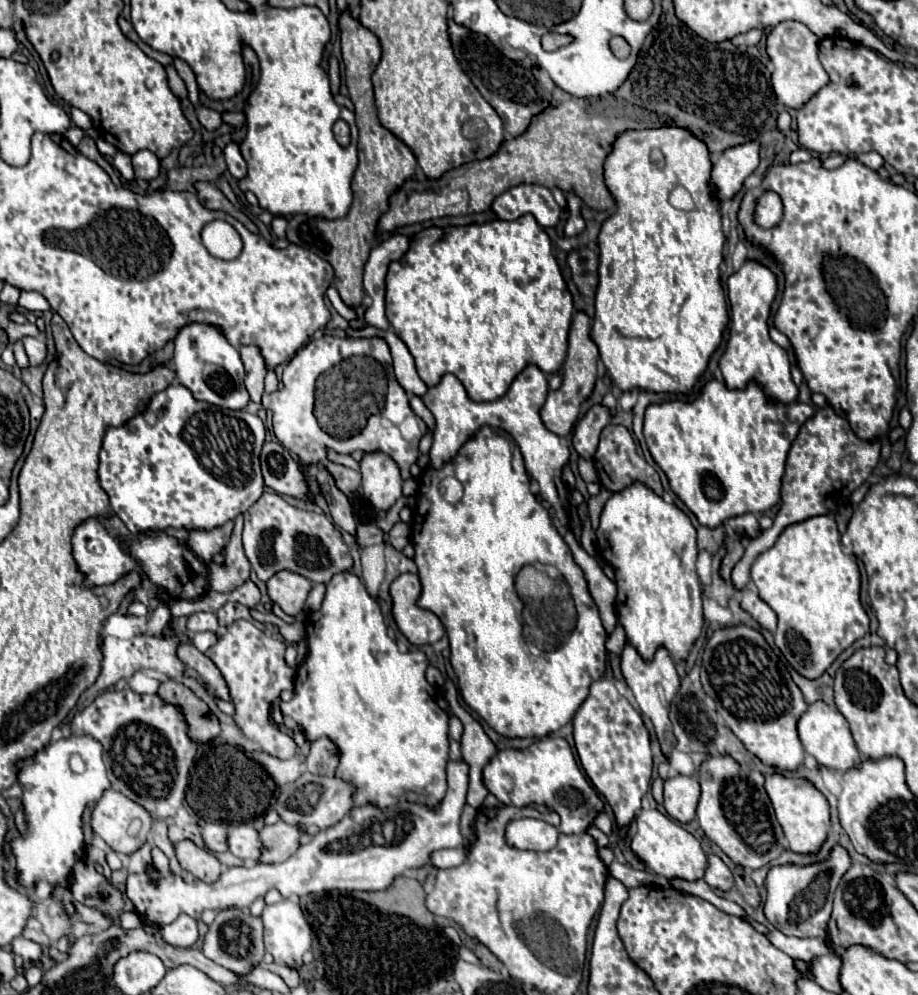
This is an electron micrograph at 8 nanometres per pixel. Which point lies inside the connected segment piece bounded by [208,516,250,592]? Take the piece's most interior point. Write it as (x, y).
(235, 572)

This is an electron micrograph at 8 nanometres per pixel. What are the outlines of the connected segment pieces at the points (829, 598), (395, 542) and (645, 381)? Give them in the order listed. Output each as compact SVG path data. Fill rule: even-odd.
M816 516L798 524L788 526L776 540L776 544L762 552L752 568L750 576L758 586L760 598L776 612L778 628L774 632L774 642L790 662L790 666L808 680L814 680L830 668L830 664L858 638L868 632L868 616L860 602L860 570L854 556L842 552L840 532L830 516ZM802 638L808 644L806 654L802 654Z
M398 522L390 534L388 534L388 544L392 544L396 550L402 550L408 542L410 542L410 526L404 524L404 522Z
M672 126L656 130L630 130L618 136L614 150L604 162L606 186L616 198L618 210L602 224L598 236L600 282L594 300L596 316L590 338L598 346L606 374L620 392L638 388L656 394L690 394L696 380L706 370L710 356L722 342L722 332L728 324L728 308L718 274L722 264L724 234L720 202L712 196L710 170L712 164L706 144L688 130ZM652 148L660 148L664 152L666 166L662 170L650 162ZM676 186L684 186L692 194L696 202L694 212L682 212L670 206L668 194Z

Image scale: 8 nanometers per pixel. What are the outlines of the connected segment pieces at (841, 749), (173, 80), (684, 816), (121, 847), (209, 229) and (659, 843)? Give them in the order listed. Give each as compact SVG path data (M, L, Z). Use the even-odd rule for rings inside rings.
M814 702L808 706L808 712L798 722L798 734L804 744L804 750L816 758L820 768L846 772L846 770L858 768L858 764L862 762L862 756L854 744L846 718L838 710L826 706L824 702Z
M166 66L166 72L168 72L168 84L170 84L170 90L172 90L178 98L188 98L186 86L184 86L182 78L178 76L178 72L174 70L174 66Z
M674 776L664 782L664 808L680 824L692 822L700 800L700 784L690 776Z
M106 790L92 810L92 830L98 834L114 852L118 854L134 854L146 840L152 826L152 816L136 802L126 798L116 790Z
M212 220L202 228L202 244L212 256L222 260L234 260L242 250L238 232L224 220Z
M642 810L636 816L636 826L638 826L638 832L632 838L632 850L652 872L670 880L678 878L678 880L688 880L688 882L700 880L704 876L708 858L700 842L690 832L686 832L678 822L670 820L658 810Z

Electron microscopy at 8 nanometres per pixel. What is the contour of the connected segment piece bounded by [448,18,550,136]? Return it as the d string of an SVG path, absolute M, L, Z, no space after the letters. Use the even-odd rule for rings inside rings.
M452 18L448 20L448 32L456 60L460 62L472 84L478 88L478 92L484 96L484 100L498 112L504 122L504 130L510 136L520 136L522 132L526 132L532 116L538 116L538 112L544 112L546 104L550 104L550 94L544 90L544 86L540 82L536 86L534 74L510 62L488 42L486 36L470 32L468 28L456 24Z

